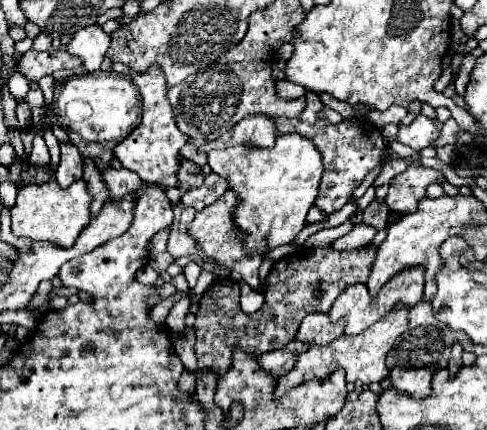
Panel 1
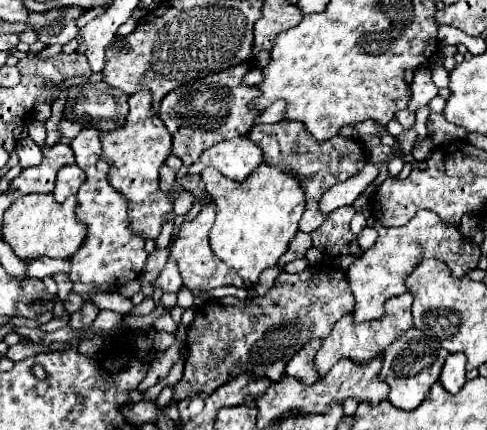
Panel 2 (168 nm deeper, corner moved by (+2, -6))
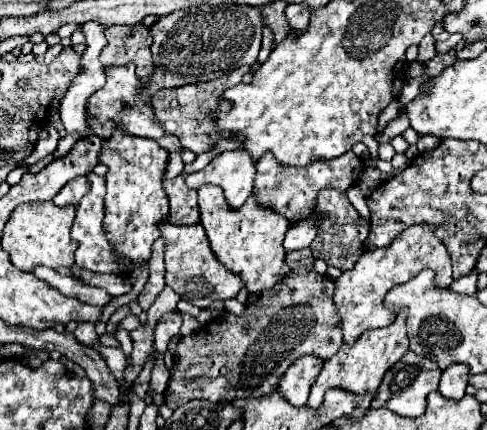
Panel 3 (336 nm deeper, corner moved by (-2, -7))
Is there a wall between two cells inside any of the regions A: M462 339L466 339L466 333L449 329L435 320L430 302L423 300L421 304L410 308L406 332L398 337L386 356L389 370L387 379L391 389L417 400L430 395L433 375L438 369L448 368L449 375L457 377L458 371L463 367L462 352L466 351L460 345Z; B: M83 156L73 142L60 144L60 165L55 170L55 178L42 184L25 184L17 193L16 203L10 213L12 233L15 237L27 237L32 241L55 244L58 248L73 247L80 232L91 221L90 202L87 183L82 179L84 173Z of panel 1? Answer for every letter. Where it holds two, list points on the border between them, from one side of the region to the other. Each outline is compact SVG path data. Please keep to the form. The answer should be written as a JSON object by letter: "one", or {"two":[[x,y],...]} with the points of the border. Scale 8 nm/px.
{"A":{"two":[[459,343],[456,343],[450,349],[447,367]]},"B":{"two":[[54,179],[61,188],[65,188],[79,178],[81,179]]}}

